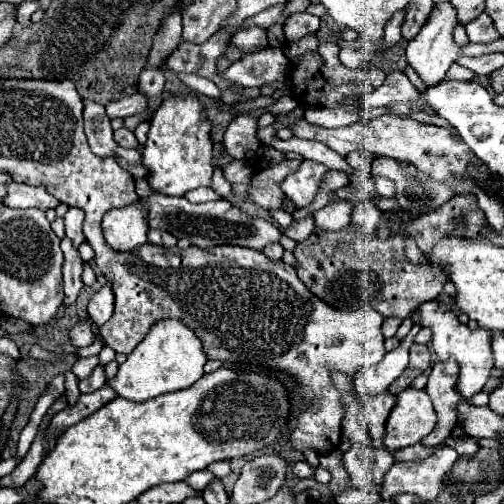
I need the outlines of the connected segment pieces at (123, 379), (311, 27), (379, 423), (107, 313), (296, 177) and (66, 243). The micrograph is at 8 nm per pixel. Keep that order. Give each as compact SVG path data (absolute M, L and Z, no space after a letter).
M161 320L159 326L153 326L145 340L127 356L107 386L113 388L117 396L133 402L145 402L161 394L191 388L203 376L203 366L207 362L201 346L201 340L179 320Z
M301 12L301 14L291 14L289 22L285 26L285 38L291 42L301 40L307 34L313 34L319 30L319 16Z
M385 392L385 394L375 396L363 408L363 420L365 420L367 432L369 432L369 436L375 442L383 442L383 436L385 436L385 420L387 420L393 404L395 404L395 396L389 396Z
M103 286L99 292L95 292L95 296L89 302L89 316L93 318L93 322L97 324L97 328L101 328L111 316L113 316L113 292L111 286Z
M303 160L303 164L299 166L297 172L289 174L281 184L279 188L283 190L283 194L293 200L293 204L297 208L305 208L309 206L315 196L319 194L321 190L321 184L323 184L323 176L329 172L327 166L323 164L317 164L313 160Z
M71 238L61 240L61 250L65 254L65 264L63 264L63 286L65 286L65 304L73 304L79 290L83 288L81 274L83 274L83 260L73 246Z

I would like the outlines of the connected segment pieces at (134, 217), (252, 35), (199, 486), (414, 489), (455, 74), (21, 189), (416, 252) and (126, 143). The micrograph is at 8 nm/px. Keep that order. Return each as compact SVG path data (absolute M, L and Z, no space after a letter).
M139 202L125 208L113 208L103 218L103 236L109 248L127 252L147 242L147 220Z
M247 28L247 30L241 30L237 32L233 38L231 38L231 44L233 48L227 50L227 58L229 62L237 62L241 60L245 54L249 52L255 52L257 48L267 48L267 32L261 30L261 28Z
M199 470L199 472L191 472L187 478L185 478L185 482L191 486L191 488L195 488L195 490L203 490L205 488L205 484L207 482L211 482L215 476L209 472L209 470Z
M443 446L421 462L393 462L381 484L383 500L391 500L401 492L417 494L423 500L435 498L443 488L443 476L457 458L459 454L453 448Z
M453 64L453 66L449 68L445 80L473 80L473 76L475 76L475 74L473 74L471 70L467 70L467 68L459 66L459 64Z
M11 182L7 187L7 196L3 202L11 208L55 208L59 200L47 192L43 184L31 186L31 184L21 184L21 182Z
M408 236L403 238L405 245L405 255L414 264L421 264L423 262L423 256L421 251L416 245L415 240Z
M127 128L115 130L115 142L117 142L119 146L123 146L123 148L137 148L137 138L135 138L135 134L133 134L131 130L127 130Z

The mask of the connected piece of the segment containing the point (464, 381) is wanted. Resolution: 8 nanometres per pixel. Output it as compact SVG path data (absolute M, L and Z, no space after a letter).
M425 302L421 304L421 308L417 308L417 312L413 314L413 322L419 322L427 328L433 330L433 350L437 354L439 360L457 360L459 364L459 378L455 384L455 390L461 394L461 398L473 398L489 380L489 372L493 368L493 354L491 354L491 344L489 344L489 330L483 328L475 328L469 330L465 324L461 324L457 320L457 316L447 308L441 306L437 302Z

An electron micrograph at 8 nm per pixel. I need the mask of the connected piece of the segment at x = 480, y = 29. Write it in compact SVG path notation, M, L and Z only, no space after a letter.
M483 12L483 16L477 16L473 22L469 22L465 28L467 28L467 36L473 44L489 44L489 42L501 38L501 34L495 32L493 20L485 12Z

